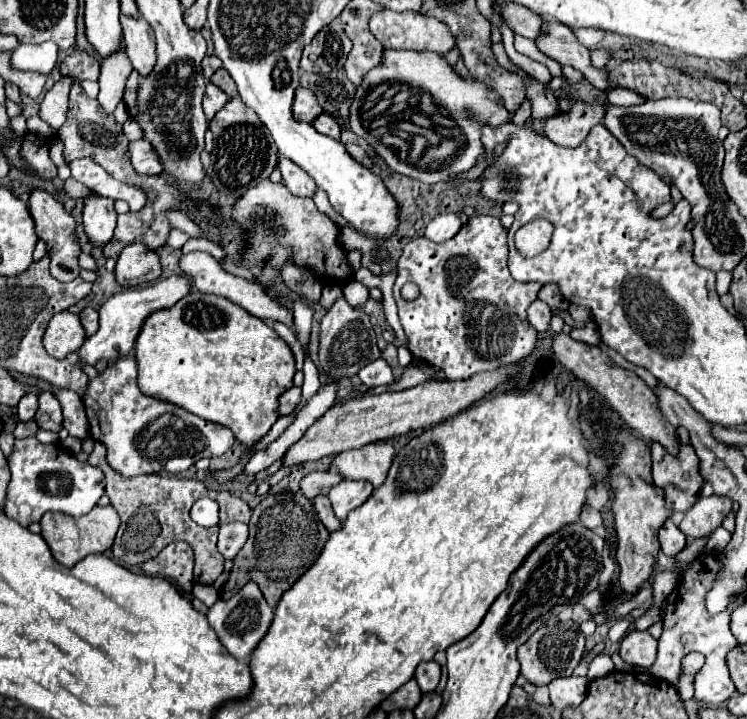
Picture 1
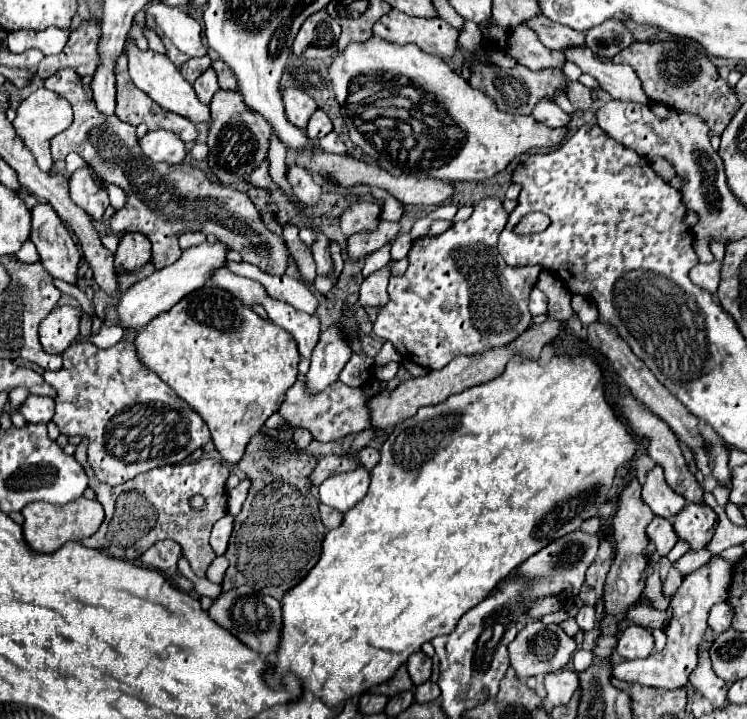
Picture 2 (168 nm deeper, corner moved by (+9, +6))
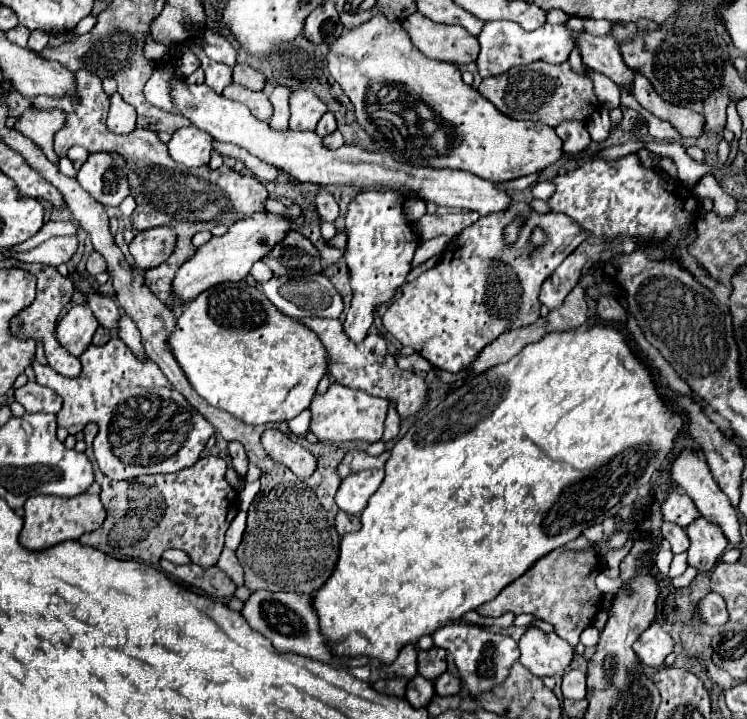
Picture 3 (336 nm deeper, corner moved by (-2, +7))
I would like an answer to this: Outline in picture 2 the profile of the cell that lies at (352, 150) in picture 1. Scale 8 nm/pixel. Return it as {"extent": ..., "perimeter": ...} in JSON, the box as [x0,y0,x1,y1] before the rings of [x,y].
{"extent":[317,131,347,155],"perimeter":[[[331,131],[329,135],[325,135],[323,139],[319,139],[317,143],[321,143],[323,151],[329,151],[329,153],[337,153],[337,155],[347,155],[347,147],[345,143],[339,141],[339,135],[335,131]]]}

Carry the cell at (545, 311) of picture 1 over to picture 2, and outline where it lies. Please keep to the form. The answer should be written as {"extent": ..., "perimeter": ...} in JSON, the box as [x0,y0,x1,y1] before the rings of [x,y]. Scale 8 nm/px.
{"extent":[529,287,547,317],"perimeter":[[[537,287],[531,291],[529,311],[531,311],[531,315],[533,315],[533,317],[535,317],[535,315],[541,315],[541,313],[545,313],[545,311],[547,311],[547,297],[545,297]]]}

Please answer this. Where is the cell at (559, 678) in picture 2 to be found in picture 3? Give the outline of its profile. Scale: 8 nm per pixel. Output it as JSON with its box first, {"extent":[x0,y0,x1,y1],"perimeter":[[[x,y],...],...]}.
{"extent":[562,670,586,700],"perimeter":[[[568,670],[562,678],[562,696],[582,700],[586,696],[586,674],[580,670]]]}

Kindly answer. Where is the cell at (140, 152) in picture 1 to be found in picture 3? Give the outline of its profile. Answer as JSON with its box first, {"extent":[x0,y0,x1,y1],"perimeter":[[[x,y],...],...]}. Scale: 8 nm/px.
{"extent":[168,126,214,168],"perimeter":[[[188,126],[188,128],[180,128],[172,134],[168,150],[176,162],[180,162],[188,168],[198,168],[198,166],[204,166],[210,162],[210,156],[214,152],[212,142],[214,142],[214,138],[208,132],[204,132],[196,126]]]}

